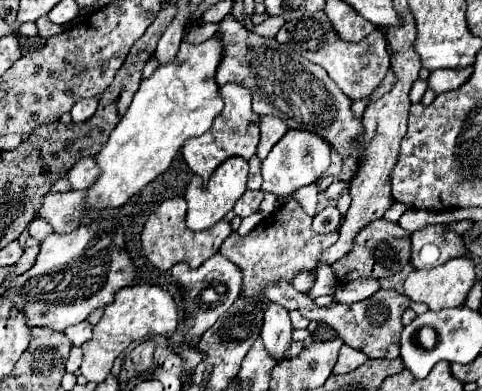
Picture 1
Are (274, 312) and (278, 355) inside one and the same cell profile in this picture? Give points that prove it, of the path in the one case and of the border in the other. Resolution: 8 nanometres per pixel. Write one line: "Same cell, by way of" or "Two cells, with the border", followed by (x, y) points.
Same cell, by way of (274, 351)

